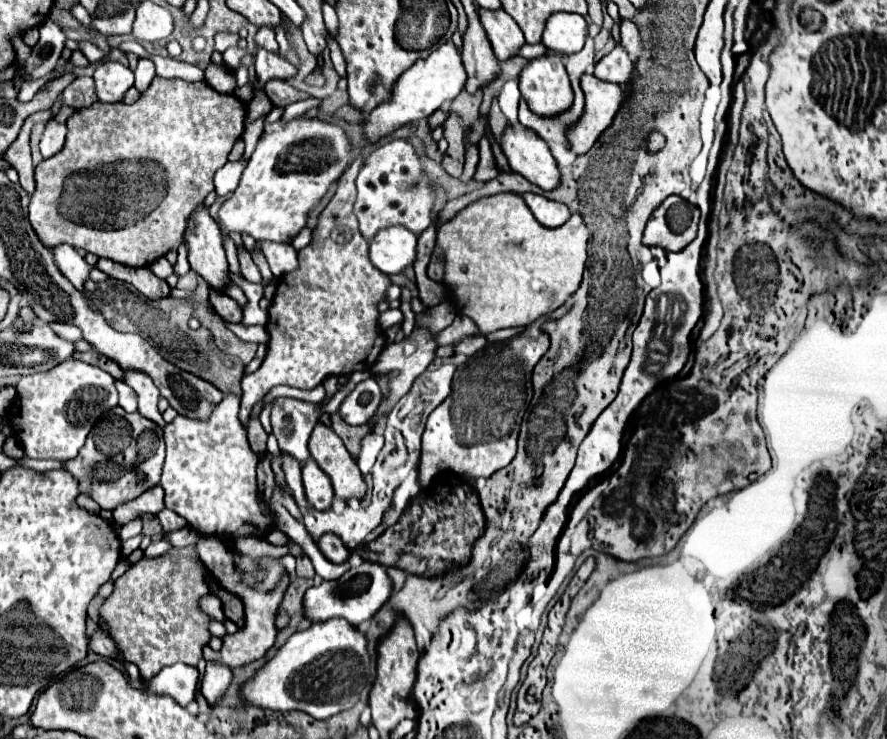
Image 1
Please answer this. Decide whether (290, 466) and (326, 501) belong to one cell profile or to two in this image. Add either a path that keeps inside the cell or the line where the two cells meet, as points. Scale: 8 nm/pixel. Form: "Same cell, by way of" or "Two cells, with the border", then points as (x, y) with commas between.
Two cells, with the border (301, 466), (303, 486), (309, 506)

